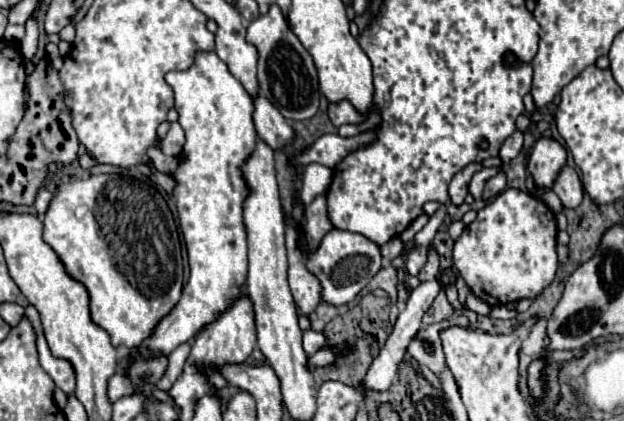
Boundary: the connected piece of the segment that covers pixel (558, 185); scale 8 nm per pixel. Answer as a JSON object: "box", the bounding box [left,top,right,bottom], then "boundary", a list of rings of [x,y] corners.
{"box":[551,166,583,208],"boundary":[[[563,166],[551,188],[563,202],[565,208],[577,208],[583,200],[583,186],[577,172],[571,166]]]}

